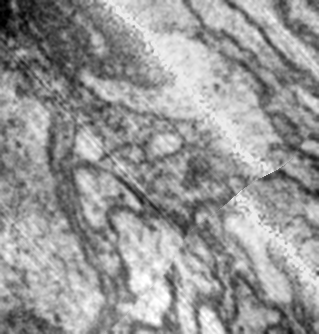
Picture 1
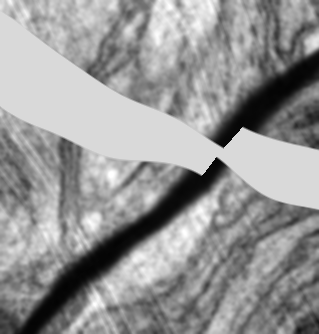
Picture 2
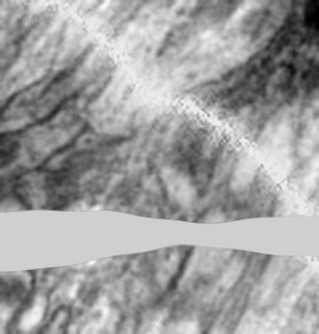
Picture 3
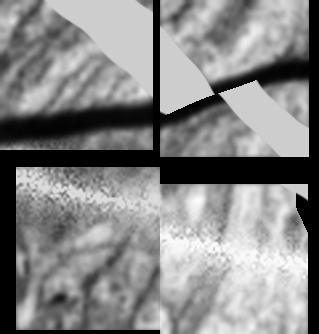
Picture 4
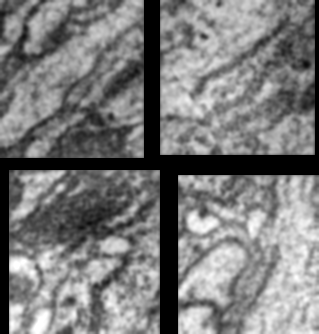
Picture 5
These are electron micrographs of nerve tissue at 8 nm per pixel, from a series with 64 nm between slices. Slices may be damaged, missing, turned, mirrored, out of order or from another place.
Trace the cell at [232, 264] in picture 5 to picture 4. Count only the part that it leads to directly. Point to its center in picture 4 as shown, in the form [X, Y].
[174, 275]

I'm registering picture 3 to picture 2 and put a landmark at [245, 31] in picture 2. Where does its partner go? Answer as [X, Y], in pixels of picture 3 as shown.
[106, 311]

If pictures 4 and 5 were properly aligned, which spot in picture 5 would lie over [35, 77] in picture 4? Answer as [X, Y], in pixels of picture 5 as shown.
[55, 47]

